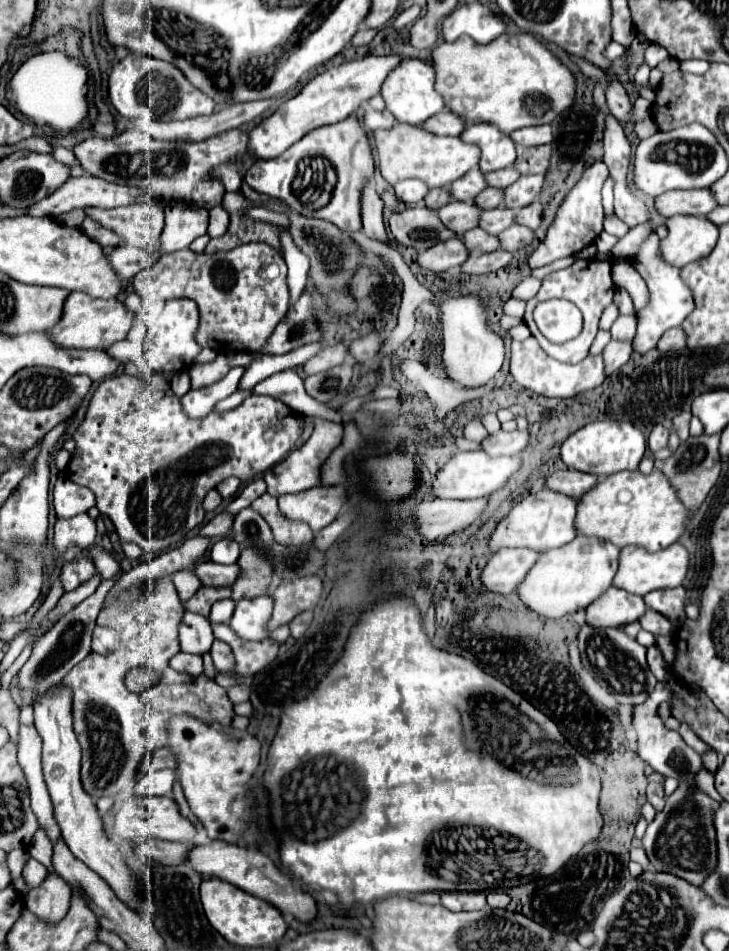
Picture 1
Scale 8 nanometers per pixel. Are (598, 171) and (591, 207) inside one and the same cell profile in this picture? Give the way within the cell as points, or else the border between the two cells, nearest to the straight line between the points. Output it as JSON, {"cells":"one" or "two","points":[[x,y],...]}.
{"cells":"one","points":[[588,188]]}

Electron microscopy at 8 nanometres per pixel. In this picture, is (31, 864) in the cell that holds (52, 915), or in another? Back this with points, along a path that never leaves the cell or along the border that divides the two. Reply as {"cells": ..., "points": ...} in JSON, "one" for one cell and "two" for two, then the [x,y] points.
{"cells":"two","points":[[29,890],[35,889],[36,887],[40,887],[40,885],[46,880],[46,877],[48,877],[49,874]]}

